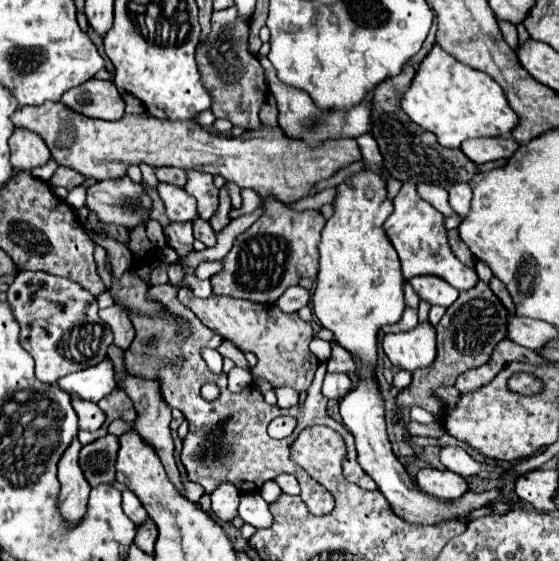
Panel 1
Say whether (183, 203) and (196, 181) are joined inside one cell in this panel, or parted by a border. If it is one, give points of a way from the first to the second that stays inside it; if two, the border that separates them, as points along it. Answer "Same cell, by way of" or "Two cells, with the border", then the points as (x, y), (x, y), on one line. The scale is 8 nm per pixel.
Two cells, with the border (184, 188), (191, 196), (193, 196), (193, 198), (195, 198), (199, 218)

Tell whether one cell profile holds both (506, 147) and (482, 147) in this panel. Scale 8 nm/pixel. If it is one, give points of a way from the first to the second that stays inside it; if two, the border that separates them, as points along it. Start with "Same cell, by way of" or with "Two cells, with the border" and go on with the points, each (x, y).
Same cell, by way of (494, 143)

